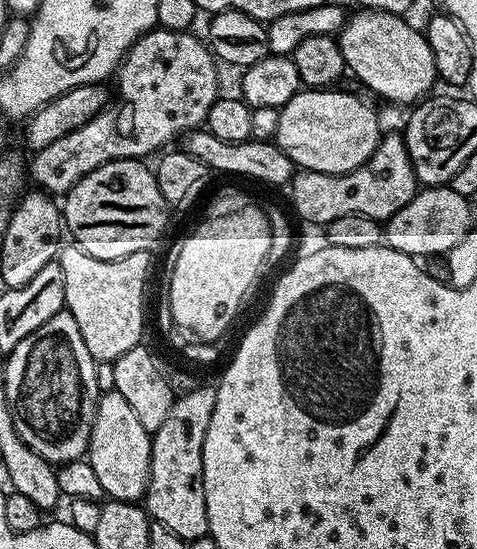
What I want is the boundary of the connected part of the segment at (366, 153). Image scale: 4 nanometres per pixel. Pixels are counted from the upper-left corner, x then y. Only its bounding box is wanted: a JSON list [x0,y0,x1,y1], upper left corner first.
[274,90,382,176]

